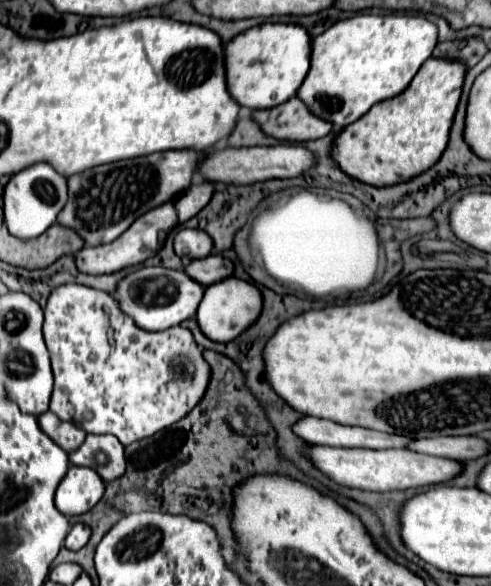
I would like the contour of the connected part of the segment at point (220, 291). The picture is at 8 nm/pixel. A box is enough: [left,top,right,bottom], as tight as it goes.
[196,277,262,343]

